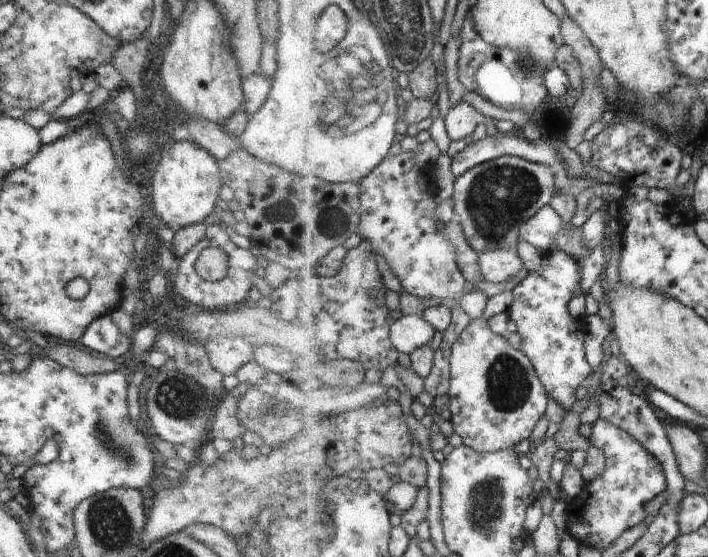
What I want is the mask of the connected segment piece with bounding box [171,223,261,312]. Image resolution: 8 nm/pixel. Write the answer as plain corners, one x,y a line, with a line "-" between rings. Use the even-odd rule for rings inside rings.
216,223
208,225
204,238
193,246
184,258
180,260
178,264
178,272
176,272
176,280
171,285
172,290
176,290
182,298
190,300
192,304
205,308
205,311
226,310
236,304
250,303
248,299
248,291
254,285
254,277
261,272
259,264
256,262
256,257
250,253
249,250
238,247
231,239
228,233
-
218,244
222,249
222,252
226,254
228,258
227,274
222,280
218,281
206,281
202,280
196,270
194,270
194,263
198,260
200,252
206,250
209,246

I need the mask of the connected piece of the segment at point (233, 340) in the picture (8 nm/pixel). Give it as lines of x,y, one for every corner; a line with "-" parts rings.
216,336
206,340
204,350
209,364
222,375
236,374
248,361
254,359
253,344
240,337

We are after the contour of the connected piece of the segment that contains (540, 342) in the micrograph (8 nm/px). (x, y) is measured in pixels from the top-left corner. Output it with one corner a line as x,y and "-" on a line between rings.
563,250
544,255
542,266
513,290
514,302
510,308
511,320
521,335
521,349
534,362
551,398
572,410
578,402
578,388
594,372
587,354
589,319
570,314
572,298
583,293
582,262

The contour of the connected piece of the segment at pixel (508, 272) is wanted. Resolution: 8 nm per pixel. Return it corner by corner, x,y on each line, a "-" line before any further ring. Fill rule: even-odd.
488,250
479,255
482,272
490,282
508,284
524,270
524,262
516,250

